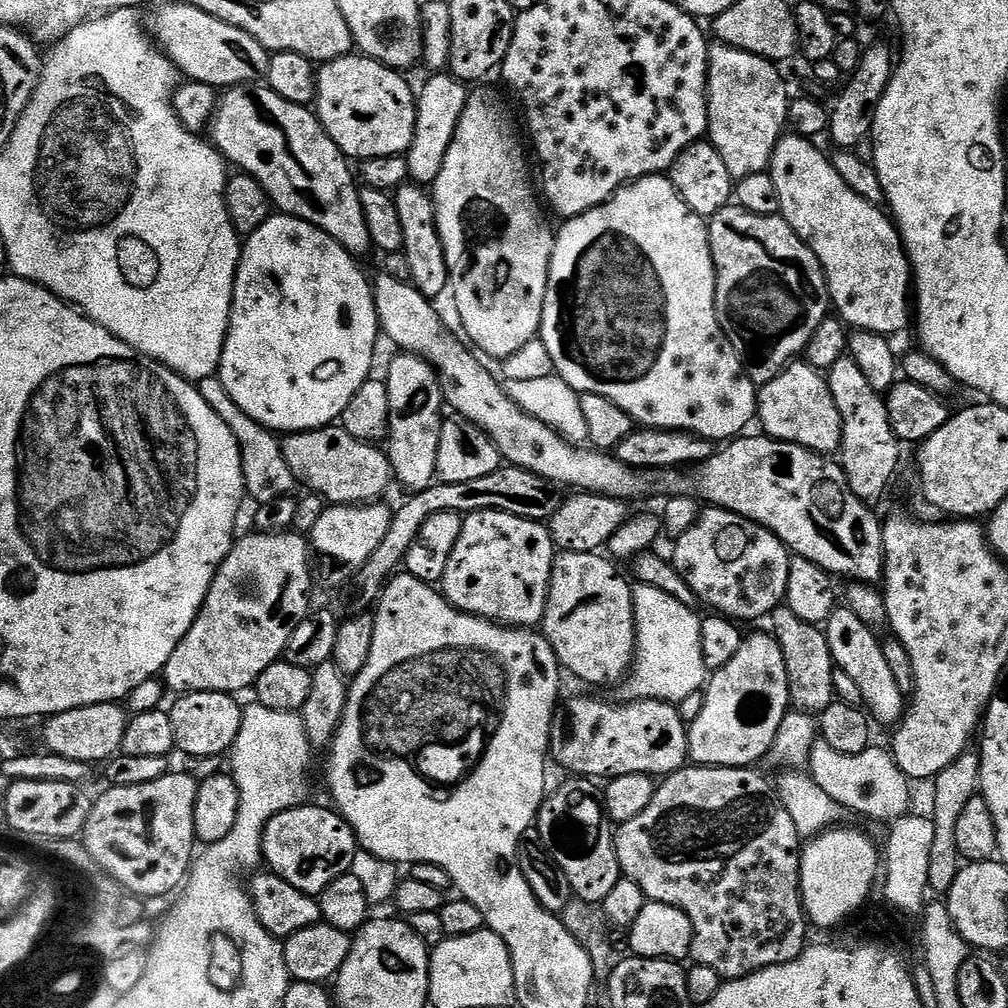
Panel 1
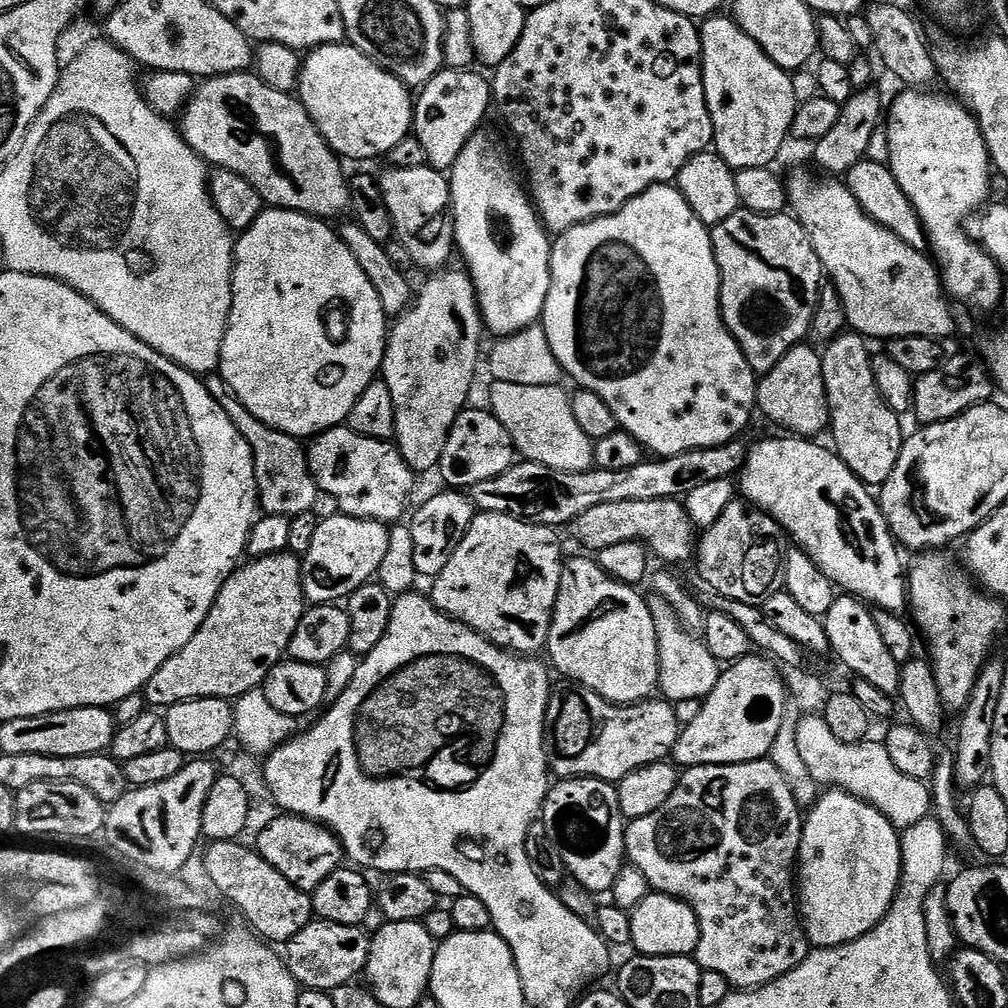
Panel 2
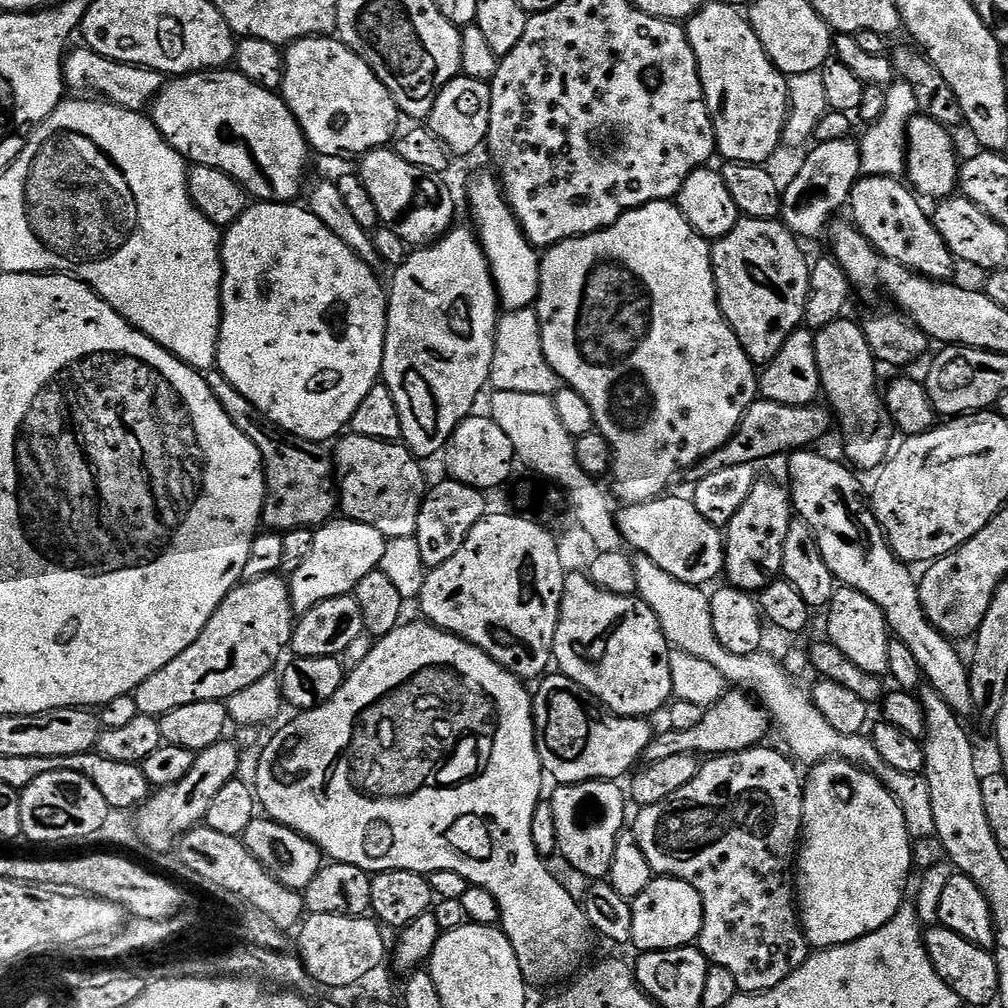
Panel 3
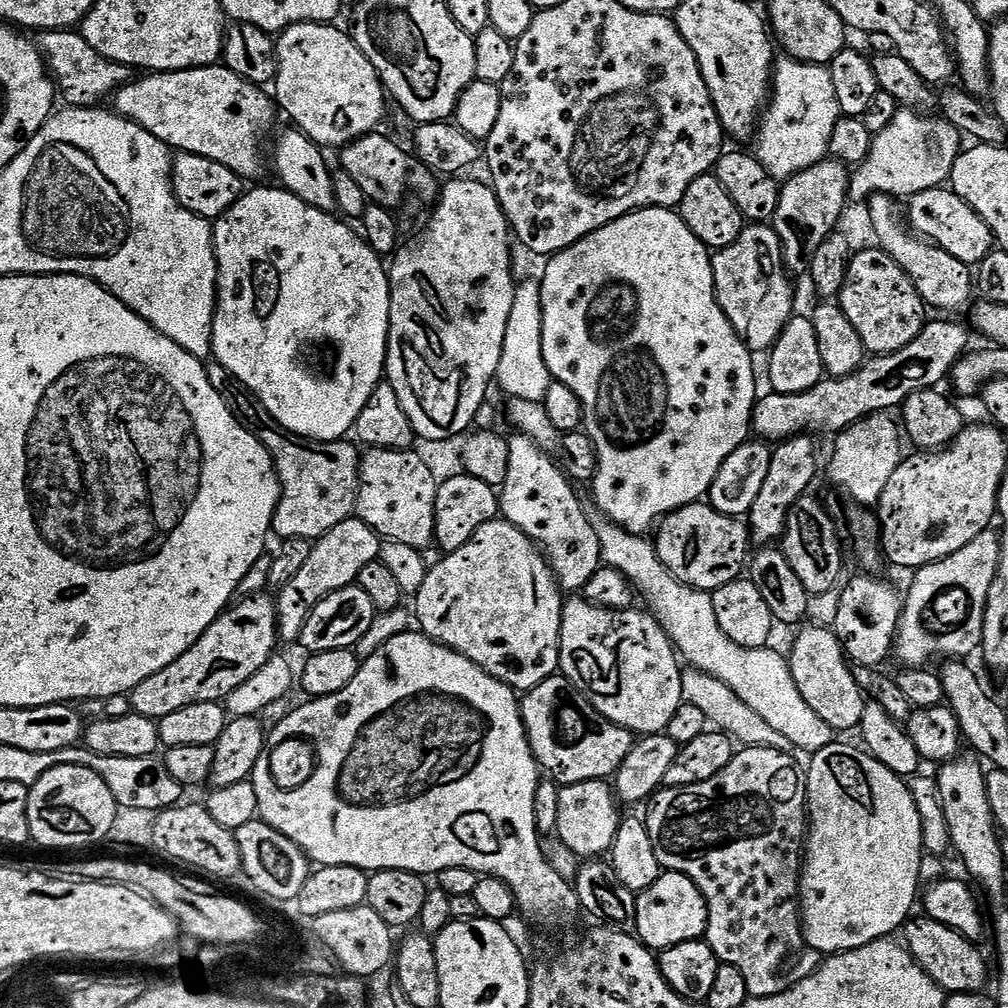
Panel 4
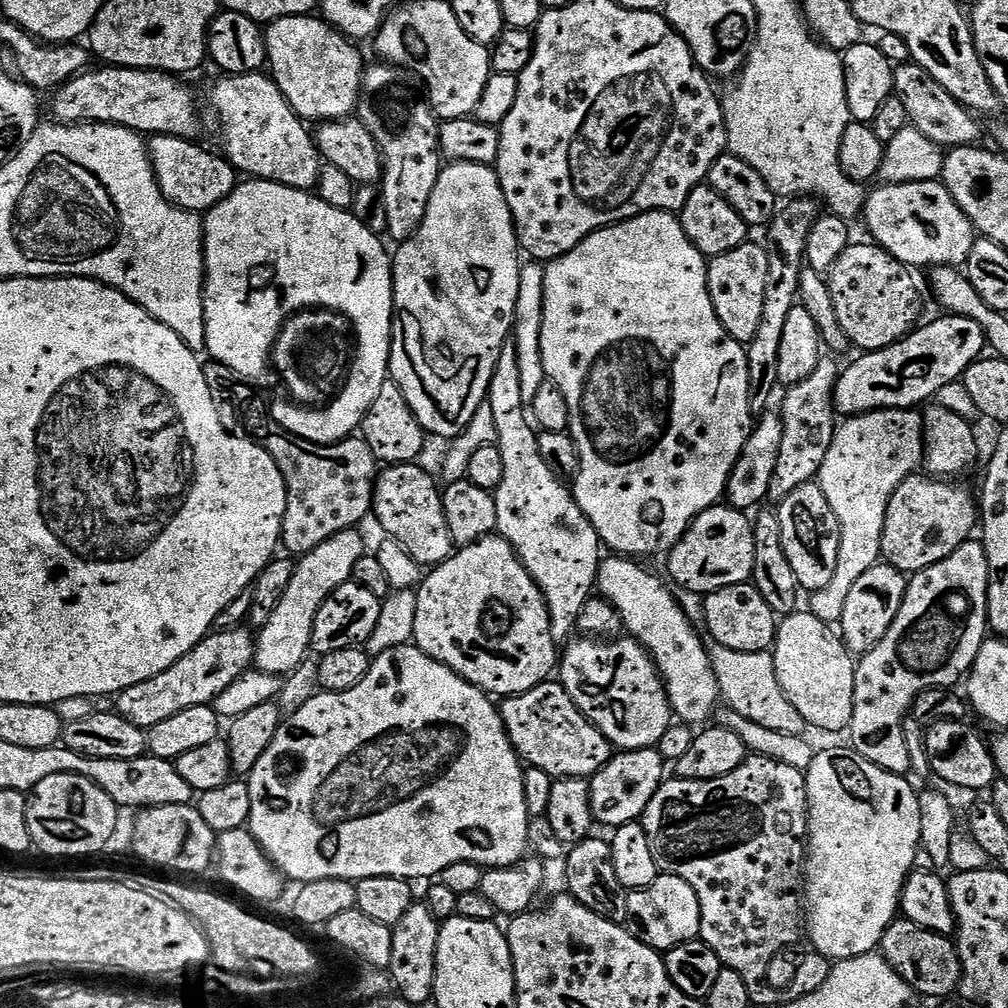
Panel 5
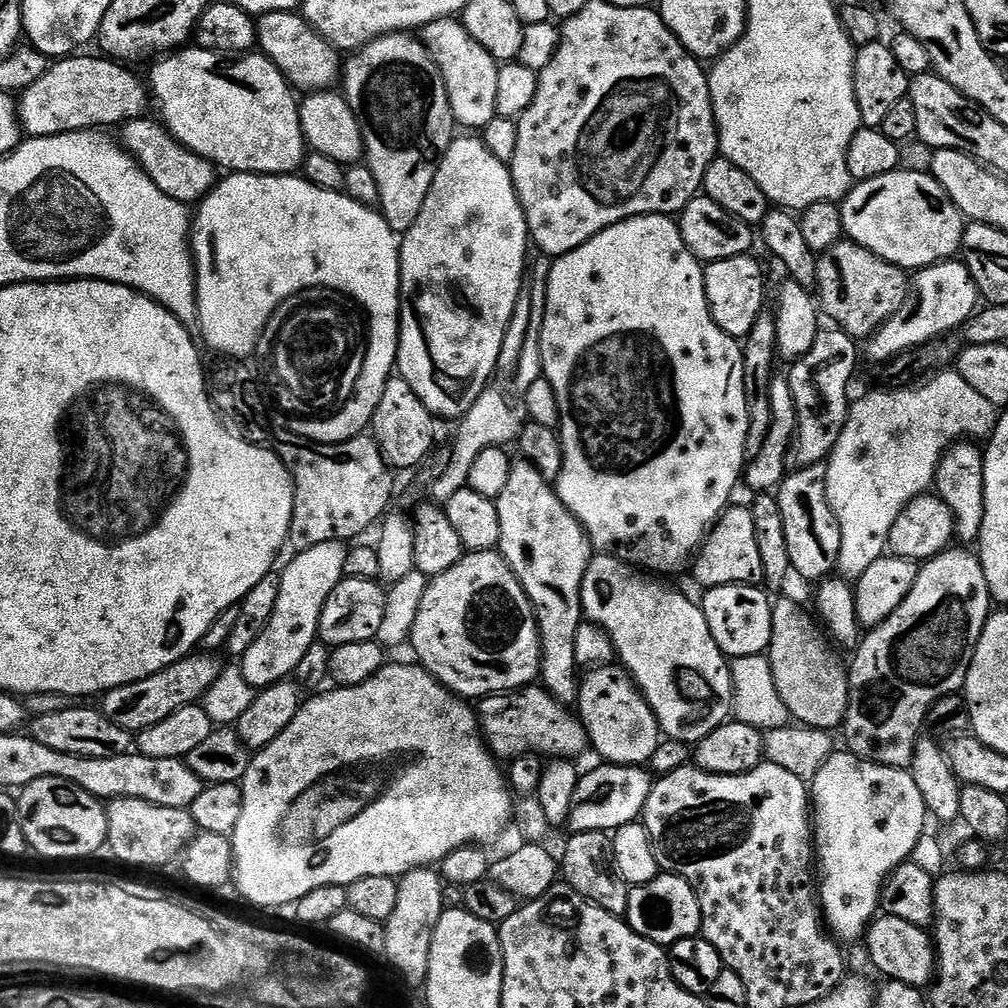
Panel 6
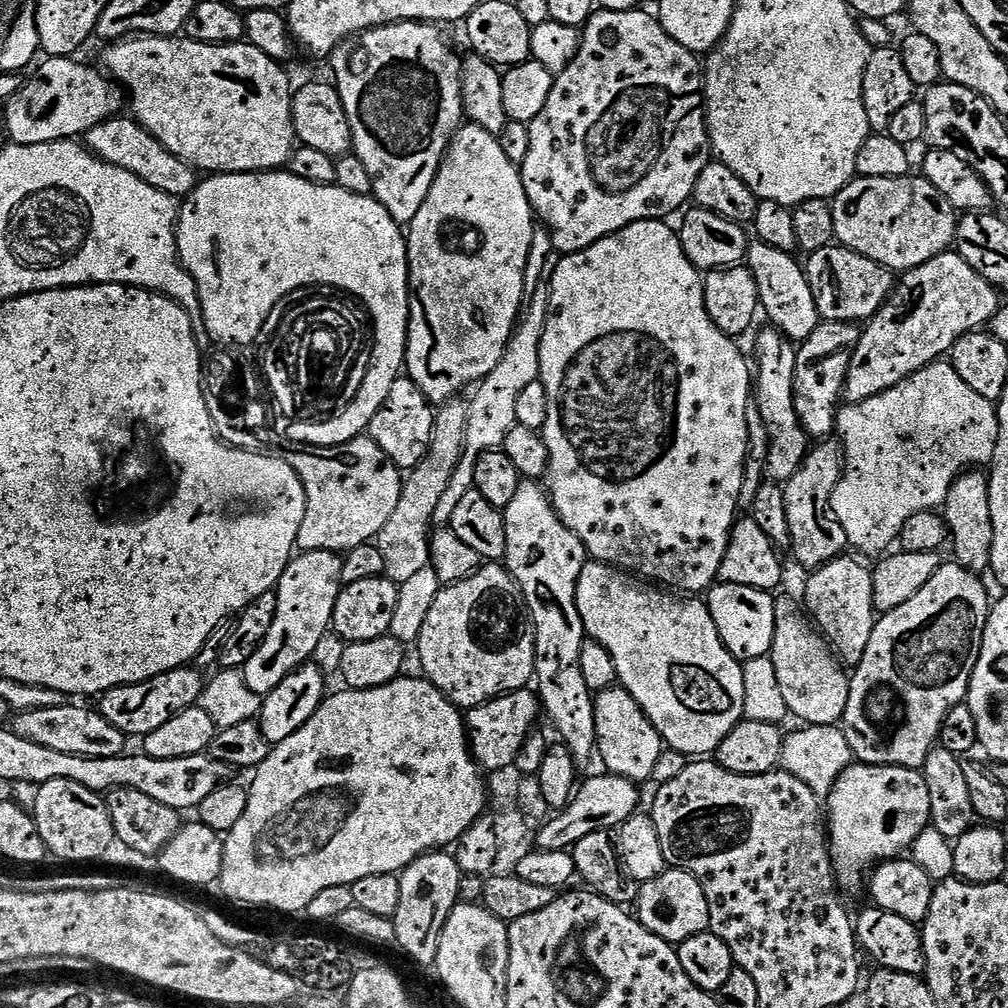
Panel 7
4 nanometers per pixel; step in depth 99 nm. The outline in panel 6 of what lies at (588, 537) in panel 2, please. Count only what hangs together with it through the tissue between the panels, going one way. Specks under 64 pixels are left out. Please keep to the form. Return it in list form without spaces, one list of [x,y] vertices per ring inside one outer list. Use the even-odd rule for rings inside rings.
[[[729,506],[720,513],[720,519],[712,525],[703,544],[694,556],[696,580],[705,589],[727,584],[747,584],[763,581],[762,554],[758,554],[758,538],[754,534],[754,518],[751,507]]]

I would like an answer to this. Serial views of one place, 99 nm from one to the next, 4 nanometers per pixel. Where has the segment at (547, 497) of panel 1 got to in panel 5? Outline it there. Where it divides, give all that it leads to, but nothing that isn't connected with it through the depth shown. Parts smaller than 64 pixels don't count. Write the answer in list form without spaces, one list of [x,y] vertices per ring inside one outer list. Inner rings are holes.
[[[940,314],[937,320],[921,323],[901,340],[882,350],[857,355],[857,360],[841,371],[832,391],[835,411],[847,418],[883,408],[919,409],[939,397],[942,386],[957,383],[964,371],[985,355],[987,348],[986,334],[974,318]]]

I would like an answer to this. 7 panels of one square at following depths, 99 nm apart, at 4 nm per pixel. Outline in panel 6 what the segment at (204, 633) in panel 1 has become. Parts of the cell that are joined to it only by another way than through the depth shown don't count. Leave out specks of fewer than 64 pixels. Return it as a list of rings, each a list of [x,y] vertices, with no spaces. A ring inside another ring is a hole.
[[[199,654],[185,656],[183,660],[174,662],[166,670],[150,678],[133,684],[124,684],[120,688],[112,688],[103,693],[104,715],[110,718],[110,722],[122,726],[126,731],[138,734],[162,722],[162,718],[170,718],[170,714],[174,714],[180,708],[185,708],[187,704],[203,701],[210,686],[214,686],[214,682],[222,671],[222,664],[212,657],[215,655],[204,655],[208,656],[199,656]]]

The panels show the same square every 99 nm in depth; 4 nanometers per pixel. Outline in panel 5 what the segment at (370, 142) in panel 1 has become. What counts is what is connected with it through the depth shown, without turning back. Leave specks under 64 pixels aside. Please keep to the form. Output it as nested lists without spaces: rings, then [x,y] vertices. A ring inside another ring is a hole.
[[[315,15],[291,16],[267,25],[264,41],[268,47],[270,75],[286,102],[305,122],[335,122],[357,111],[366,63],[349,37]]]

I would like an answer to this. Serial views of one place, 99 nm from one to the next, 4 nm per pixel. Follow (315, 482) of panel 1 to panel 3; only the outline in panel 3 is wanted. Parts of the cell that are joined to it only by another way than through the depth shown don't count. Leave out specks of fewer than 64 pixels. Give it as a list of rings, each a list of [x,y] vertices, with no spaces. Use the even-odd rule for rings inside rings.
[[[351,434],[345,435],[340,442],[336,452],[334,448],[334,467],[340,475],[339,511],[347,519],[374,526],[388,540],[415,537],[418,514],[426,495],[421,461],[400,442],[362,438]]]

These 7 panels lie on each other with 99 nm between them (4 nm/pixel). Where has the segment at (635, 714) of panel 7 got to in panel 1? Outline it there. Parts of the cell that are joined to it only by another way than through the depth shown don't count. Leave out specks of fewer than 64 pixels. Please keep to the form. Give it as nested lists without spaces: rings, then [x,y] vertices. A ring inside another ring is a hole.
[[[560,552],[552,567],[548,601],[542,621],[542,634],[550,642],[565,673],[573,672],[588,684],[616,684],[627,677],[636,658],[636,619],[632,605],[633,585],[620,577],[620,572],[607,555],[595,552]]]

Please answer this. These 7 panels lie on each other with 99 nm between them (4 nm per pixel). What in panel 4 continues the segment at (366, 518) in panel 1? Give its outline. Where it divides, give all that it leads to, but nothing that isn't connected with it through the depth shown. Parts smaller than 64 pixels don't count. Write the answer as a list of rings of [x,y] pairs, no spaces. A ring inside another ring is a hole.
[[[359,518],[342,521],[334,526],[334,530],[315,541],[310,558],[306,558],[306,566],[302,566],[302,570],[294,574],[292,581],[279,589],[278,599],[275,601],[279,639],[283,643],[285,640],[286,643],[295,645],[300,639],[304,620],[313,606],[322,602],[322,598],[329,596],[331,592],[353,587],[359,581],[362,570],[377,563],[381,543],[381,537],[376,535],[376,531]]]

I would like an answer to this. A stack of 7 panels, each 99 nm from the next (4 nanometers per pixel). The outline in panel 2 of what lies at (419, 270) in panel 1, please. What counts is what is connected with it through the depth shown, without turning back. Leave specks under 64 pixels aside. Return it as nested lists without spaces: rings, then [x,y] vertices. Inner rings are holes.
[[[393,168],[387,169],[388,173],[379,177],[378,183],[382,192],[382,198],[386,204],[386,210],[390,210],[392,219],[392,231],[395,243],[406,246],[413,265],[421,268],[424,274],[436,274],[449,267],[448,259],[454,256],[452,198],[449,177],[443,172],[437,172],[435,168]]]

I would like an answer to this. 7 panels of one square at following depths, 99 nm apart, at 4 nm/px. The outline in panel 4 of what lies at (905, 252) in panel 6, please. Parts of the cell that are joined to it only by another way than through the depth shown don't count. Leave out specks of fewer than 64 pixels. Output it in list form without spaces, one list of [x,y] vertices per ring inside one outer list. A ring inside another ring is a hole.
[[[935,188],[911,197],[906,204],[906,219],[917,237],[937,244],[963,264],[978,266],[993,251],[994,237],[986,222],[982,222],[978,213],[957,192]]]

